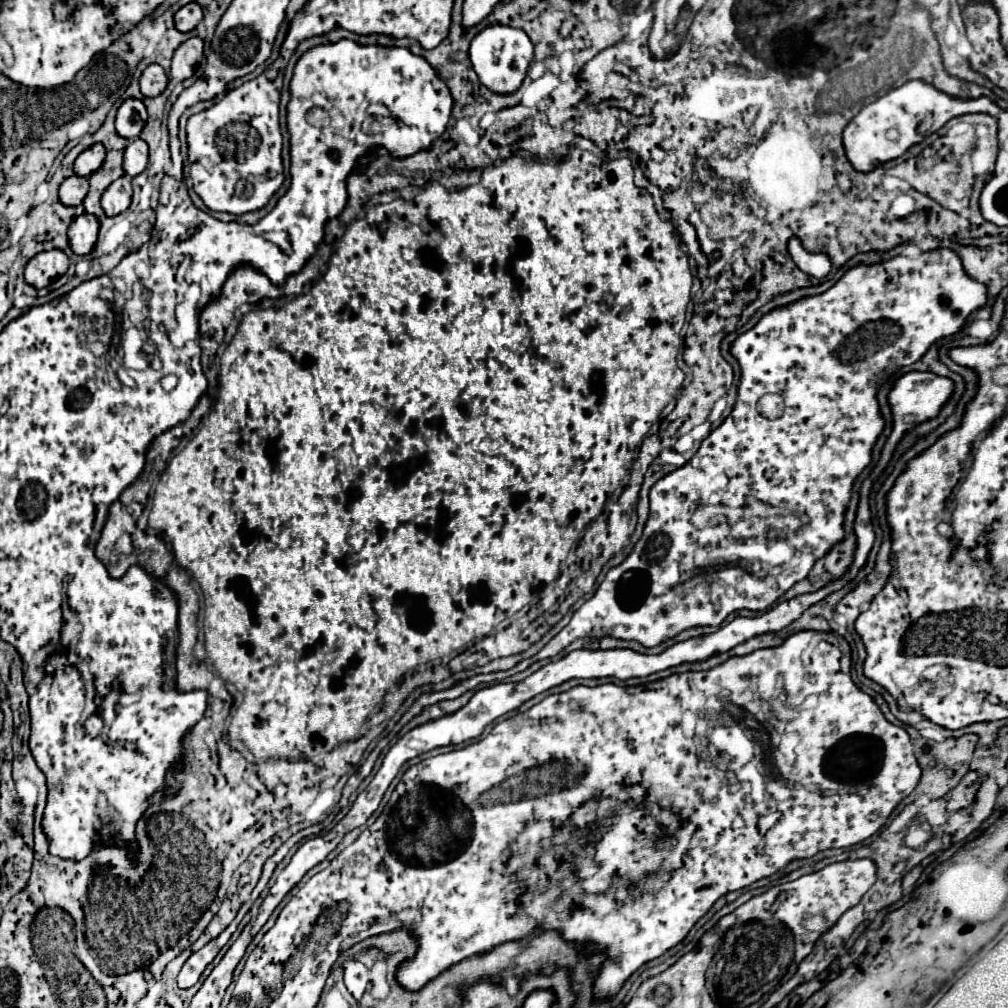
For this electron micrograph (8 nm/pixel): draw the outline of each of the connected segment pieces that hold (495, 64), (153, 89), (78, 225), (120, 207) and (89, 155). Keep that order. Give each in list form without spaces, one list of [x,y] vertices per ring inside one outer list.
[[[495,24],[485,28],[473,38],[469,56],[483,86],[487,86],[497,94],[513,94],[527,76],[527,68],[533,62],[533,52],[535,46],[523,30],[513,30],[509,26]]]
[[[151,64],[141,74],[141,94],[145,98],[159,96],[167,88],[167,74],[159,64]]]
[[[93,214],[77,216],[69,226],[69,244],[75,254],[89,254],[97,242],[99,220]]]
[[[125,174],[105,190],[105,194],[101,198],[101,206],[103,206],[107,216],[117,216],[117,214],[121,214],[121,212],[125,212],[129,208],[131,196],[133,196],[131,176]]]
[[[93,144],[91,148],[87,148],[85,152],[81,152],[75,160],[75,174],[77,176],[91,176],[93,172],[97,172],[101,168],[101,164],[105,162],[105,146],[103,144]]]

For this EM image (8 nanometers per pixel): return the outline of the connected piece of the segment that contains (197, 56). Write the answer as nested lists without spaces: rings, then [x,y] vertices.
[[[189,38],[175,50],[175,56],[171,62],[171,76],[179,82],[191,78],[195,72],[195,66],[201,62],[201,58],[203,58],[203,40]]]

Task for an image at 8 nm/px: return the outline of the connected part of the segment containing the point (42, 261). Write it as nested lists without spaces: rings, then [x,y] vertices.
[[[61,250],[39,252],[25,266],[25,282],[35,288],[45,288],[55,278],[63,276],[67,268],[69,268],[69,258],[65,252]]]

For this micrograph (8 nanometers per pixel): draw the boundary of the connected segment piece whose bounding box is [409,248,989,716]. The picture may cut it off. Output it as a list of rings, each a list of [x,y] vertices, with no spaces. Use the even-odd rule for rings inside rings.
[[[937,248],[937,250],[923,252],[917,260],[911,260],[911,258],[905,258],[905,256],[895,256],[895,258],[887,260],[887,262],[879,262],[879,264],[871,264],[871,266],[867,266],[867,264],[857,264],[857,266],[849,268],[849,270],[847,270],[847,272],[845,272],[845,274],[843,274],[843,276],[841,276],[841,278],[839,278],[839,280],[837,280],[827,292],[817,294],[817,296],[805,296],[805,298],[801,298],[801,300],[797,300],[797,302],[793,302],[793,304],[787,304],[787,306],[781,306],[781,308],[775,308],[775,310],[767,312],[767,314],[765,314],[765,316],[763,316],[763,318],[761,318],[751,330],[739,334],[739,336],[733,340],[731,348],[729,348],[731,354],[737,358],[737,362],[739,362],[739,366],[741,366],[741,382],[739,382],[737,402],[735,402],[731,414],[729,414],[729,416],[727,416],[727,418],[725,418],[725,420],[723,420],[723,422],[721,422],[721,424],[719,424],[719,426],[717,426],[717,428],[715,428],[715,430],[713,430],[713,432],[701,442],[701,448],[697,450],[697,454],[695,454],[685,466],[681,466],[681,468],[677,468],[677,470],[665,474],[661,480],[657,480],[657,482],[653,484],[651,494],[649,494],[649,500],[651,500],[651,512],[649,512],[649,520],[647,520],[647,524],[645,524],[643,536],[641,536],[639,542],[635,544],[633,552],[631,552],[631,554],[629,554],[619,566],[615,566],[615,568],[611,568],[611,570],[607,572],[605,580],[599,584],[599,588],[597,588],[597,592],[591,596],[591,600],[587,600],[587,602],[585,602],[585,604],[573,614],[573,620],[571,620],[571,622],[569,622],[569,624],[567,624],[567,626],[565,626],[555,638],[551,638],[551,640],[545,644],[545,648],[543,648],[539,654],[535,654],[533,658],[527,658],[527,660],[519,662],[515,668],[511,668],[511,670],[507,670],[507,672],[479,674],[479,676],[473,676],[473,678],[469,678],[469,680],[465,680],[465,682],[453,686],[451,690],[441,690],[441,692],[433,692],[433,694],[423,694],[423,696],[417,700],[417,704],[413,706],[413,710],[411,710],[409,714],[415,716],[415,712],[423,712],[425,706],[431,706],[431,704],[437,704],[437,702],[443,702],[443,700],[459,698],[459,696],[463,696],[465,692],[469,692],[469,690],[473,690],[475,686],[479,686],[481,682],[501,682],[501,680],[505,680],[507,676],[513,676],[513,674],[517,674],[517,672],[523,672],[523,670],[529,668],[535,660],[553,658],[555,654],[559,654],[565,646],[569,646],[569,644],[571,644],[573,640],[577,640],[577,638],[603,638],[603,636],[613,636],[613,638],[621,638],[621,640],[635,640],[635,642],[643,644],[645,648],[653,648],[653,646],[659,646],[659,644],[665,642],[665,640],[671,640],[673,636],[677,636],[677,634],[683,632],[683,630],[689,630],[689,628],[695,628],[695,626],[719,626],[719,624],[721,624],[731,612],[735,612],[735,610],[743,610],[743,608],[745,608],[745,610],[767,610],[767,608],[769,608],[777,598],[781,598],[781,596],[783,596],[783,594],[785,594],[795,582],[801,582],[803,578],[807,578],[809,570],[813,568],[813,564],[815,564],[819,558],[823,558],[823,556],[825,556],[835,544],[839,544],[839,542],[845,540],[843,522],[845,522],[845,512],[847,512],[849,502],[851,502],[851,488],[853,488],[853,482],[855,482],[855,478],[859,476],[859,472],[863,472],[863,470],[869,466],[869,462],[871,462],[871,450],[873,450],[873,446],[875,446],[879,434],[881,434],[883,428],[885,428],[885,420],[883,420],[883,416],[881,416],[879,402],[877,402],[879,384],[885,382],[887,376],[893,376],[893,374],[895,374],[899,368],[903,368],[905,364],[913,364],[913,362],[921,360],[921,358],[925,356],[925,352],[931,348],[933,342],[937,342],[937,340],[941,340],[941,338],[945,338],[945,336],[953,336],[953,334],[961,332],[961,328],[967,324],[969,316],[971,316],[975,310],[983,308],[983,306],[987,304],[987,296],[989,296],[987,286],[985,286],[983,282],[971,278],[971,276],[963,270],[961,258],[959,258],[953,250],[949,250],[949,248]],[[857,332],[861,334],[861,340],[855,340],[855,338],[853,338],[853,336],[857,336]],[[765,394],[781,394],[781,396],[785,398],[787,408],[785,408],[785,414],[783,414],[781,418],[777,418],[777,420],[767,420],[767,418],[763,418],[763,416],[755,410],[755,402],[757,402],[761,396],[765,396]],[[711,512],[720,512],[724,514],[728,521],[722,519],[717,520],[717,522],[716,520],[711,519],[708,521],[706,514]],[[712,539],[729,539],[729,546],[737,541],[741,544],[753,544],[758,542],[767,545],[770,543],[771,549],[772,543],[776,540],[780,540],[786,542],[794,550],[795,556],[793,554],[793,560],[791,560],[789,564],[783,566],[779,578],[771,578],[771,576],[767,576],[767,578],[757,578],[757,576],[749,574],[749,572],[743,570],[743,568],[723,568],[723,570],[709,572],[709,574],[705,574],[705,576],[699,576],[699,578],[693,578],[693,580],[687,580],[687,582],[679,584],[682,580],[677,575],[678,566],[681,566],[681,568],[687,568],[689,571],[694,570],[695,551],[700,546],[710,546],[711,549],[714,548],[714,541],[712,541]]]

